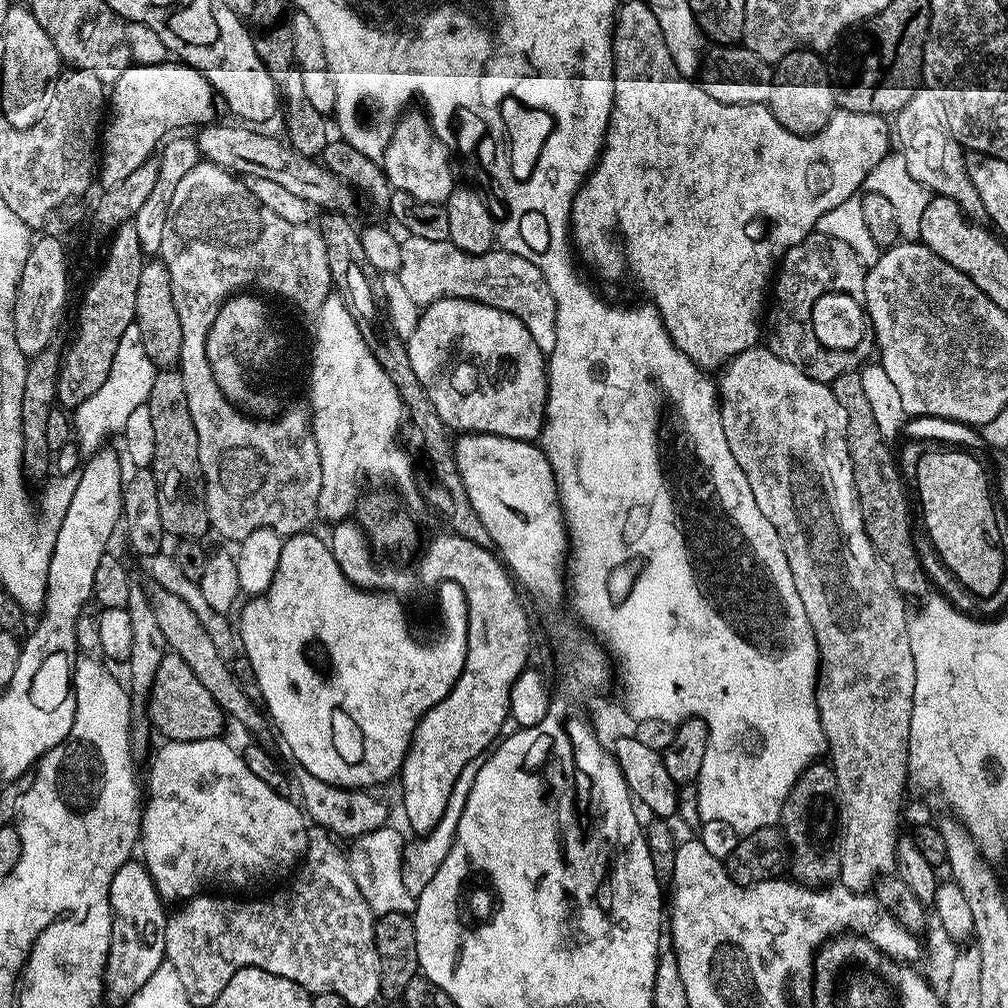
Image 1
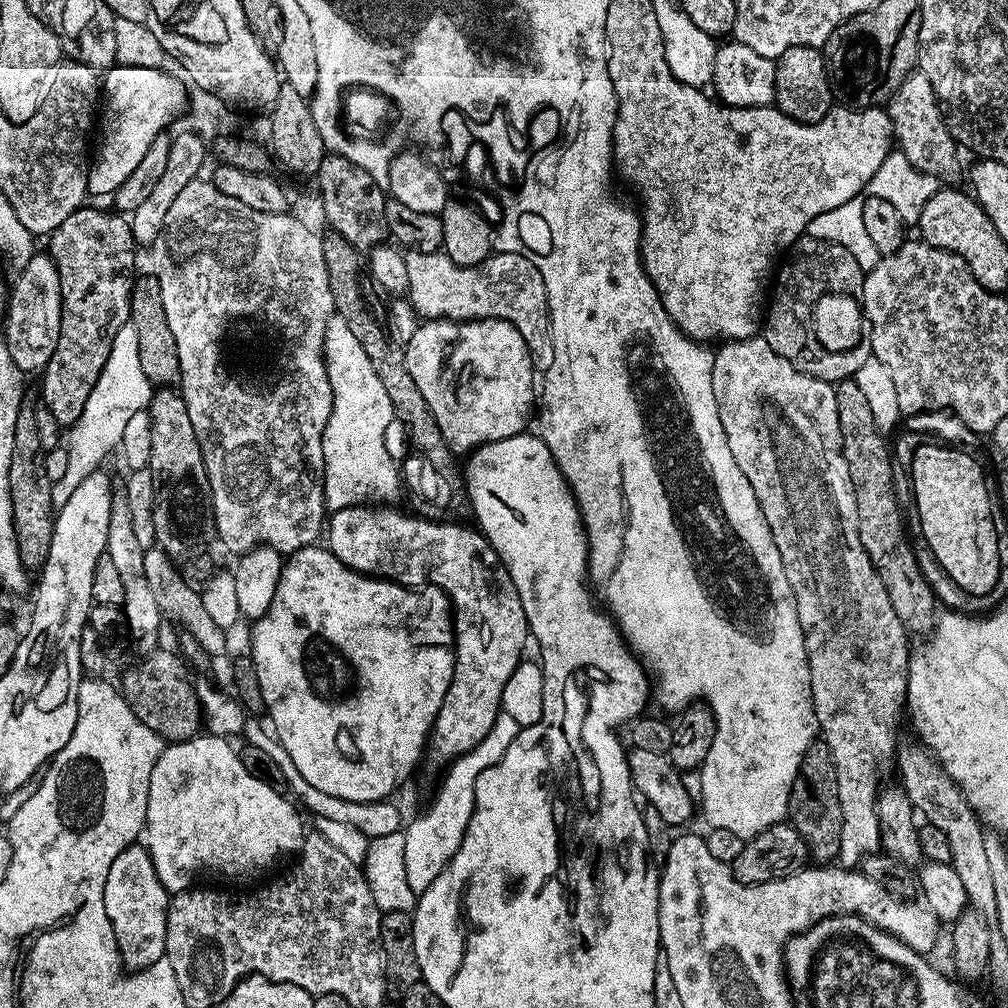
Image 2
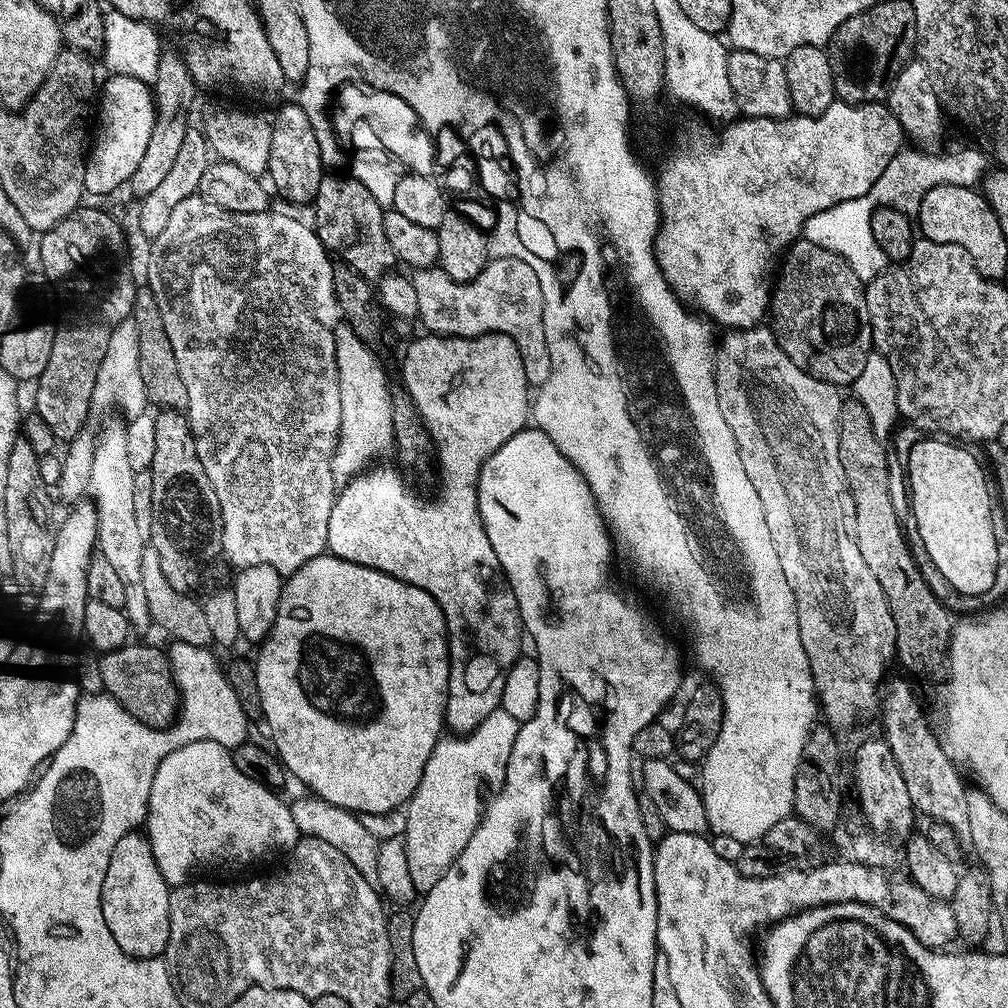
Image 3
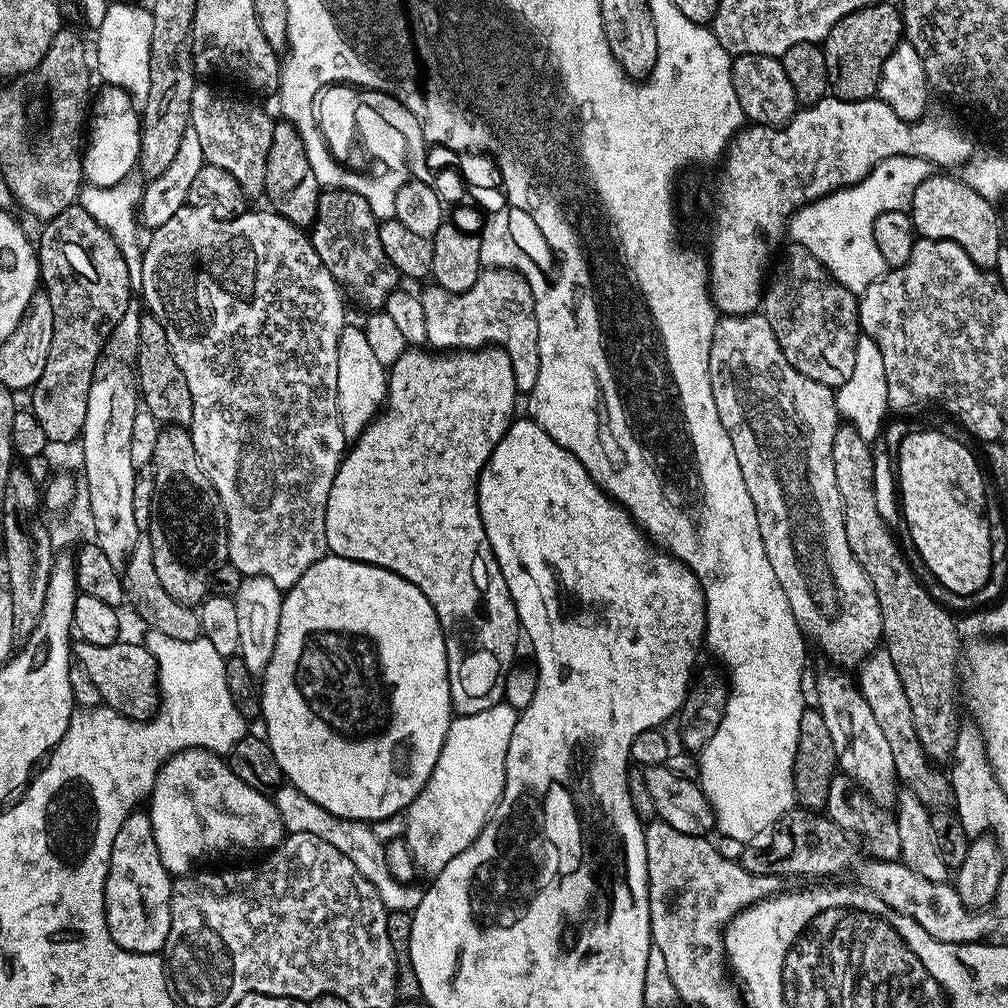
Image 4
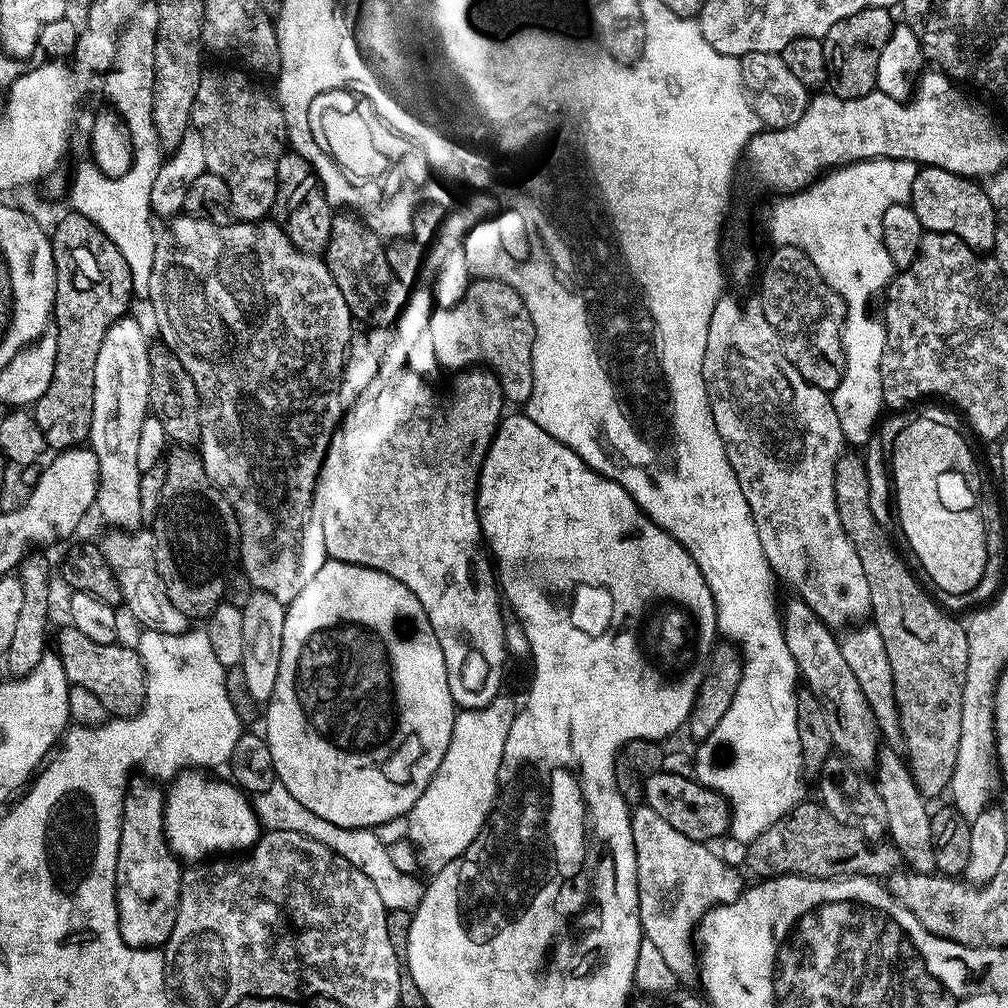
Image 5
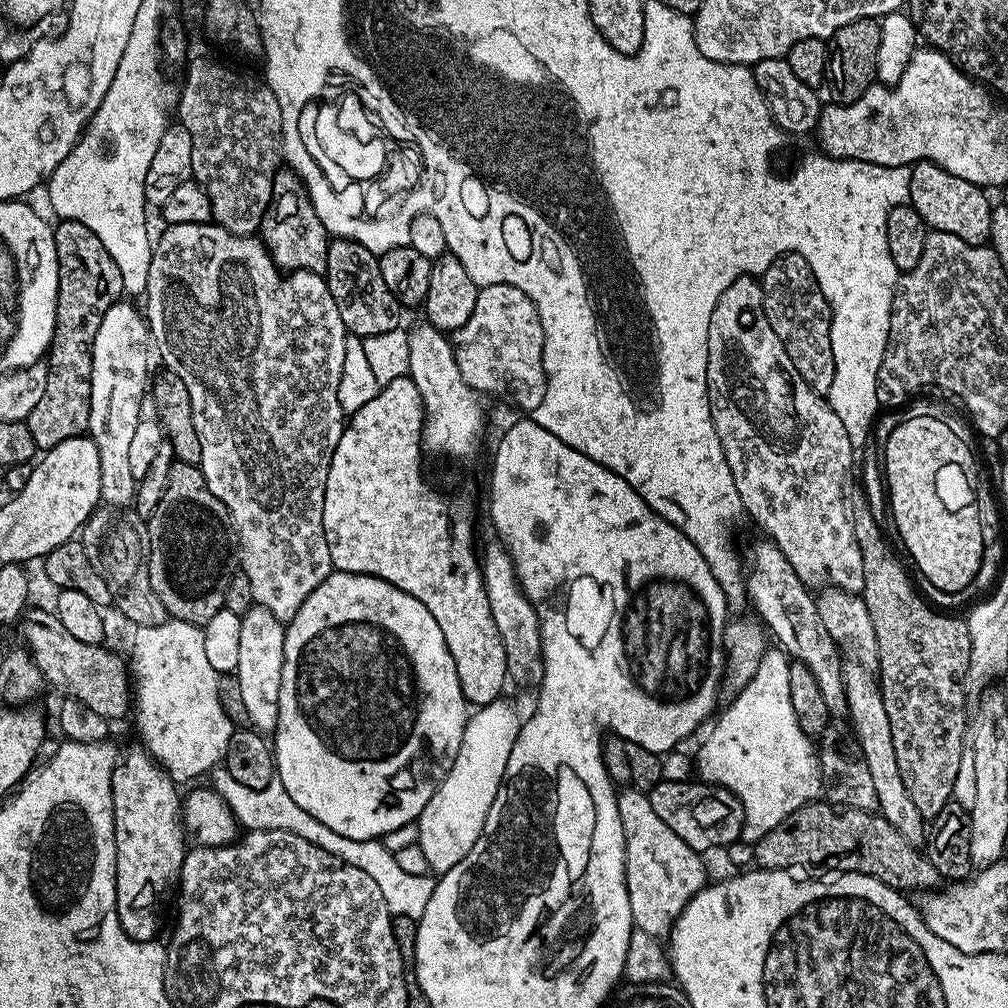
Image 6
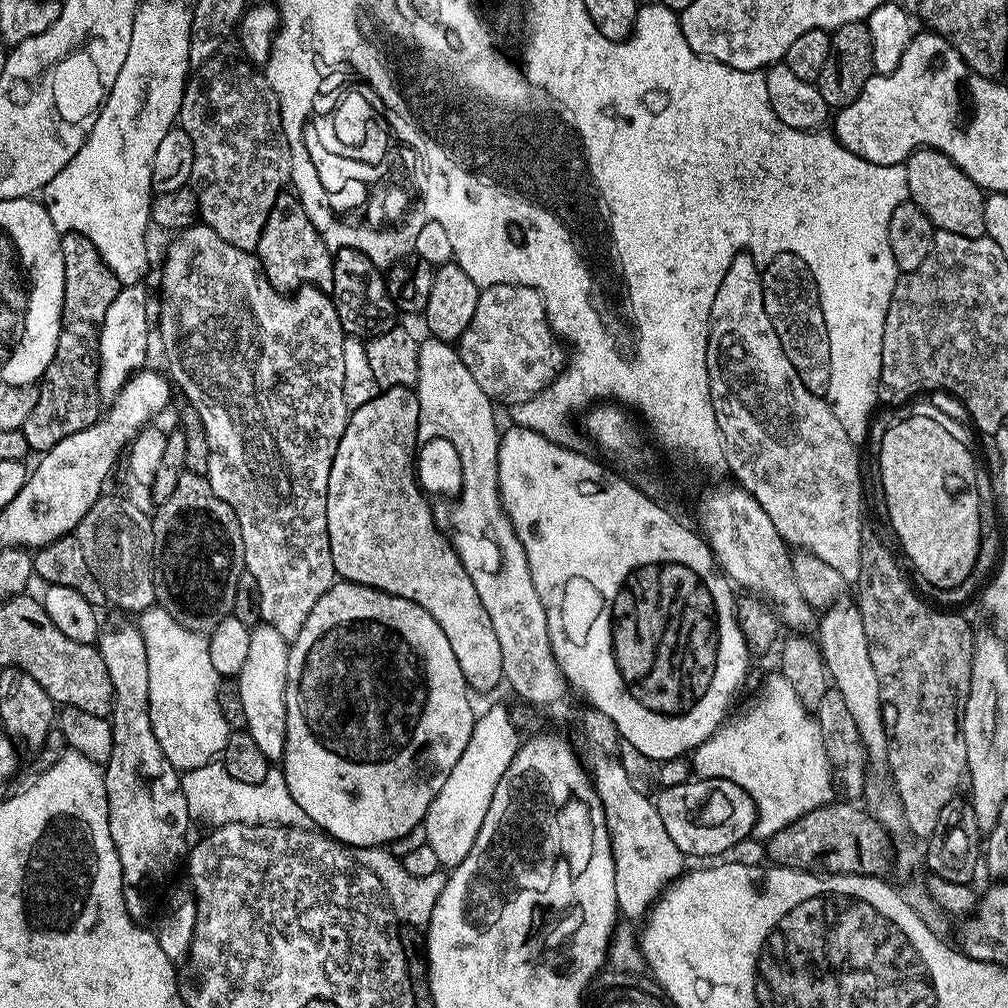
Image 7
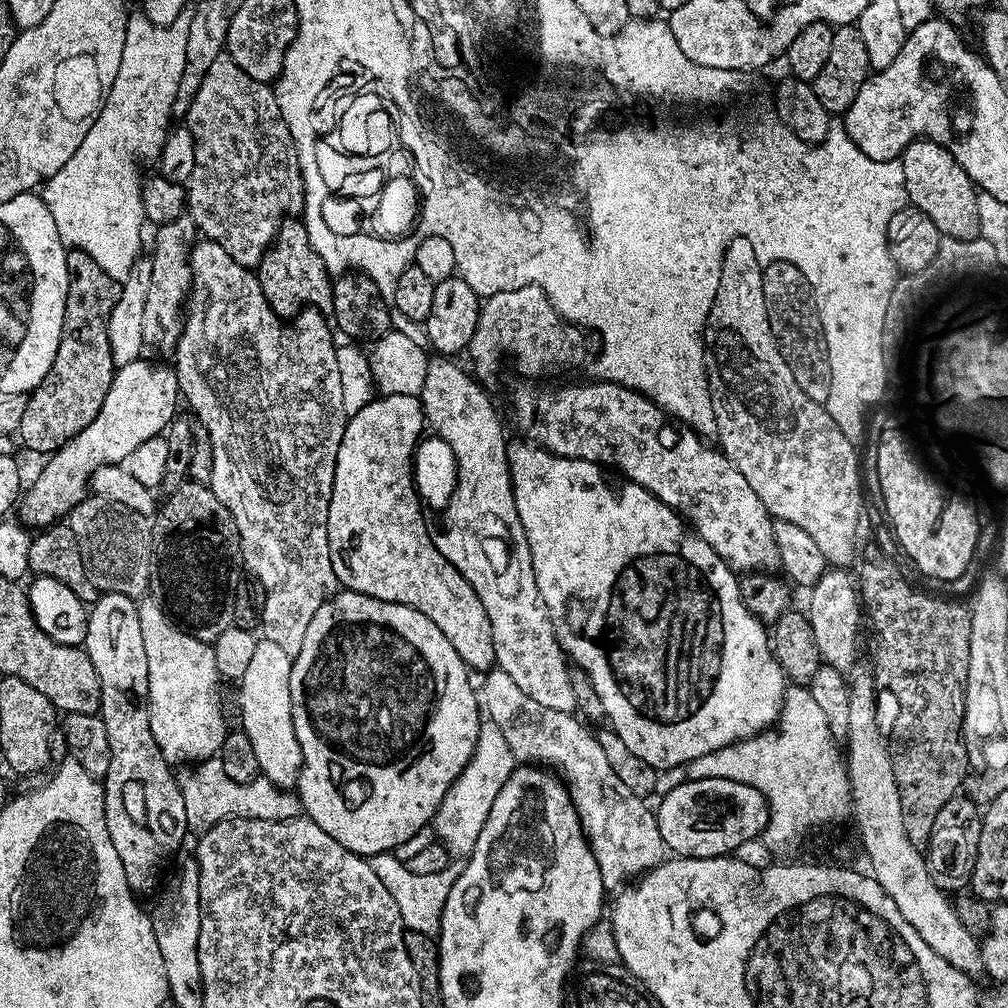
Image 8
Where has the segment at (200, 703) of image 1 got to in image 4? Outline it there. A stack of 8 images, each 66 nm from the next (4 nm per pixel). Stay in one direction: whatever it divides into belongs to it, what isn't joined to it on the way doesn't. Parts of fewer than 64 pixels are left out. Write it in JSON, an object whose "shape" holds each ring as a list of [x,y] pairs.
{"shape":[[[117,642],[110,646],[77,643],[74,648],[75,663],[86,668],[107,707],[129,720],[150,720],[156,715],[162,699],[156,660],[142,645],[124,643]]]}

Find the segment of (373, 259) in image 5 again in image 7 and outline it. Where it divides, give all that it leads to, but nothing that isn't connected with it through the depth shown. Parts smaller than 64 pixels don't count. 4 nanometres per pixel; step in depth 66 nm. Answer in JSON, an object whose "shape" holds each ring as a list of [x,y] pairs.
{"shape":[[[340,248],[335,251],[332,260],[332,280],[328,290],[339,325],[347,336],[369,340],[388,332],[397,321],[396,304],[388,295],[387,279],[365,252],[355,248]]]}

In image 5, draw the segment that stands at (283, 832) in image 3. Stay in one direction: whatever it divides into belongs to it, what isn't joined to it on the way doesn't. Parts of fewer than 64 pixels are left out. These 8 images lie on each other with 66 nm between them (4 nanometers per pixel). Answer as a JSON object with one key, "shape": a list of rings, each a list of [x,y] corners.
{"shape":[[[184,770],[177,776],[164,797],[164,837],[177,860],[204,862],[221,854],[244,854],[258,843],[262,825],[253,801],[235,783],[215,780],[204,770]]]}

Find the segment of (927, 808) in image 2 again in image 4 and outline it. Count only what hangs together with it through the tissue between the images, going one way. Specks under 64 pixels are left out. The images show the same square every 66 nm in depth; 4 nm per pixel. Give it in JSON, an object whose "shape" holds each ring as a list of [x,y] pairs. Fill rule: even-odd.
{"shape":[[[877,650],[865,658],[859,665],[858,687],[866,698],[878,727],[894,753],[896,779],[907,791],[910,791],[929,806],[944,806],[953,795],[949,777],[940,773],[935,763],[929,760],[922,750],[922,742],[918,742],[918,730],[914,730],[914,714],[910,710],[910,701],[906,698],[906,690],[902,688],[902,678],[898,678],[898,670],[894,670],[894,662],[890,662],[887,650]],[[946,803],[946,804],[944,804]],[[936,804],[936,805],[935,805]]]}

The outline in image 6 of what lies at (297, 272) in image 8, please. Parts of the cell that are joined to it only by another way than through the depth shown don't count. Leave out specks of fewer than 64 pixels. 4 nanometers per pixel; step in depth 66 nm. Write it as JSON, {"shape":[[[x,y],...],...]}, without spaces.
{"shape":[[[280,170],[272,177],[272,197],[260,220],[258,232],[278,268],[318,273],[325,271],[330,233],[318,218],[306,186],[297,172]]]}

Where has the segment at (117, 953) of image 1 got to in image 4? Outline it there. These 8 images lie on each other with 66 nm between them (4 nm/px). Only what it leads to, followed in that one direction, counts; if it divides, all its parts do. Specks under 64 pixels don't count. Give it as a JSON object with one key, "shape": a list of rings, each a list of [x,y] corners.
{"shape":[[[143,810],[130,813],[126,822],[122,822],[122,830],[114,834],[114,850],[104,891],[110,938],[114,938],[122,950],[150,954],[159,953],[167,945],[173,879],[158,856],[158,842],[154,842],[151,815]]]}

